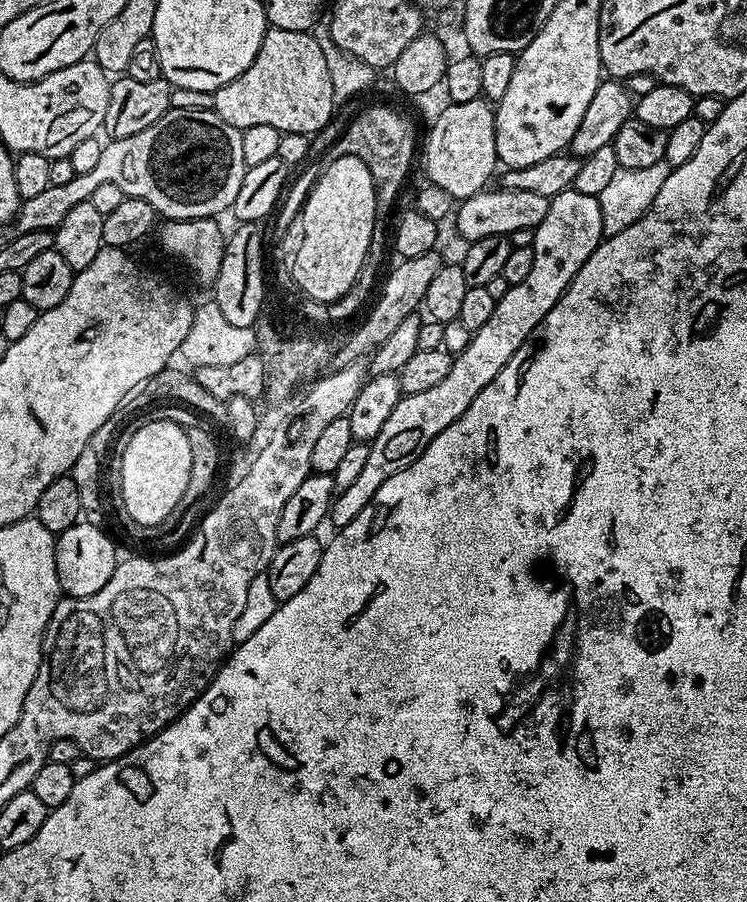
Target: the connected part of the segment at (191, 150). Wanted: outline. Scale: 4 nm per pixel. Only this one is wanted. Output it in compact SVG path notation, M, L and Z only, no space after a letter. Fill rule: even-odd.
M172 107L166 114L162 114L162 118L158 118L158 122L154 122L154 126L149 126L147 130L141 130L139 134L134 134L130 138L108 140L107 143L103 145L101 154L99 155L99 161L95 165L94 170L90 170L89 173L92 175L92 178L98 182L98 186L102 186L103 184L113 184L124 191L125 197L145 199L165 221L170 221L206 220L219 217L219 212L227 213L232 207L234 198L238 198L238 190L242 187L242 178L244 177L245 171L244 159L242 158L241 129L230 126L230 122L223 120L215 110L210 108Z

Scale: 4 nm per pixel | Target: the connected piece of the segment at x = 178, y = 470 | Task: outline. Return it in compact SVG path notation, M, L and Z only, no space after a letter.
M152 420L144 424L124 444L124 453L120 456L120 502L126 514L142 526L154 526L178 506L182 493L186 491L186 482L190 482L190 442L187 431L179 428L172 420Z

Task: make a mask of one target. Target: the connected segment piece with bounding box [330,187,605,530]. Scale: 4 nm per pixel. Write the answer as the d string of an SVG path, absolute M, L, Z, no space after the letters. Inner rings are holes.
M570 187L562 194L549 199L546 218L542 218L542 222L534 229L534 242L531 247L534 250L534 266L530 274L522 278L522 282L511 285L506 298L496 302L494 312L487 319L486 324L473 331L472 341L466 346L466 350L462 350L451 361L449 374L438 383L438 386L433 386L430 390L425 390L420 394L401 395L398 406L394 406L390 418L386 418L386 426L382 426L376 439L371 441L370 458L366 458L366 466L362 466L362 474L358 474L358 479L352 485L343 488L333 499L330 509L330 524L332 520L333 529L347 529L349 527L347 524L352 519L355 521L361 510L376 497L377 490L382 486L382 482L386 482L386 478L398 474L403 468L416 461L423 454L427 444L438 434L442 434L442 430L450 427L468 409L470 402L474 402L474 398L478 398L483 388L500 373L502 366L510 362L518 346L526 342L526 338L539 326L542 318L546 318L546 314L562 298L562 294L568 289L570 282L578 274L578 270L582 270L586 258L594 254L594 250L603 239L605 239L605 234L602 230L602 206L597 197L590 194L578 194Z

